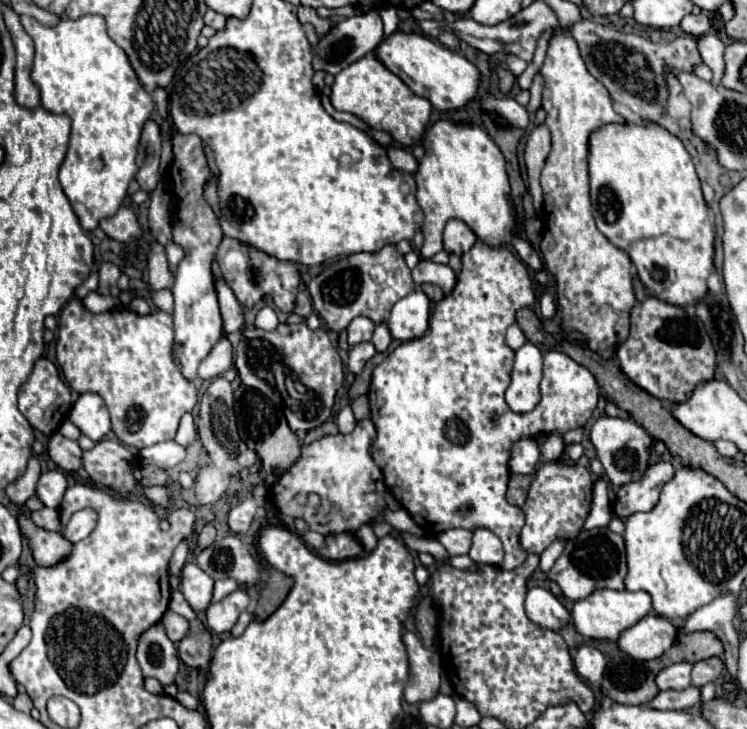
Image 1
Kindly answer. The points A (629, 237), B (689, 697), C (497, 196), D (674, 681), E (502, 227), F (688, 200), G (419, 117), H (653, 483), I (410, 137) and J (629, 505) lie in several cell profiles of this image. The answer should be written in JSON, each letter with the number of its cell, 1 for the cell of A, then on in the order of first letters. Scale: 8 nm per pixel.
{"A":1,"B":2,"C":3,"D":4,"E":3,"F":1,"G":5,"H":6,"I":5,"J":6}

